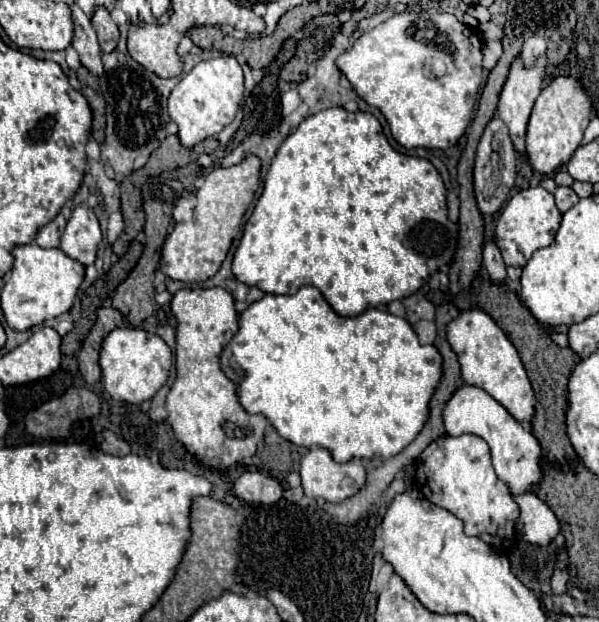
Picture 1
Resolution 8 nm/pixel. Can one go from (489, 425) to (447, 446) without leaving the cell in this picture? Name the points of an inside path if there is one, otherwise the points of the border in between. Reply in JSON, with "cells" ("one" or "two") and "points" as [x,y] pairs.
{"cells":"two","points":[[445,434],[450,437],[470,434],[484,439],[490,448],[491,462],[498,479],[503,481],[508,486],[511,494],[513,494]]}

